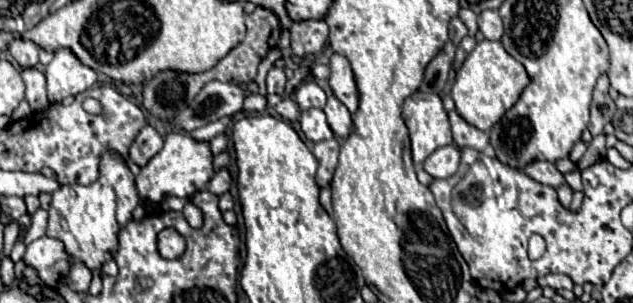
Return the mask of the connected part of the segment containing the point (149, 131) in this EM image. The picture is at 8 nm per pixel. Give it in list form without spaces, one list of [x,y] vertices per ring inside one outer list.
[[[145,126],[133,140],[133,144],[129,148],[129,158],[137,166],[145,166],[161,148],[163,148],[163,138],[157,134],[155,128]]]

